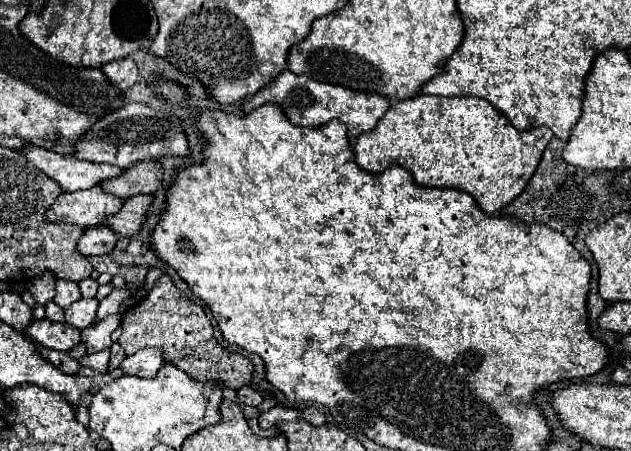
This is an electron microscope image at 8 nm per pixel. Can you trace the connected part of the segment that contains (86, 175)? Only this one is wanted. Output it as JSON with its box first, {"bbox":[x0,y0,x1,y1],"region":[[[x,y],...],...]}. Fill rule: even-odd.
{"bbox":[19,145,121,191],"region":[[[23,145],[19,153],[25,155],[27,163],[35,165],[35,169],[43,171],[51,177],[63,191],[79,191],[97,185],[99,181],[113,179],[121,173],[119,167],[113,165],[97,165],[89,161],[81,161],[73,155],[59,155],[49,149],[41,149],[37,145]]]}

